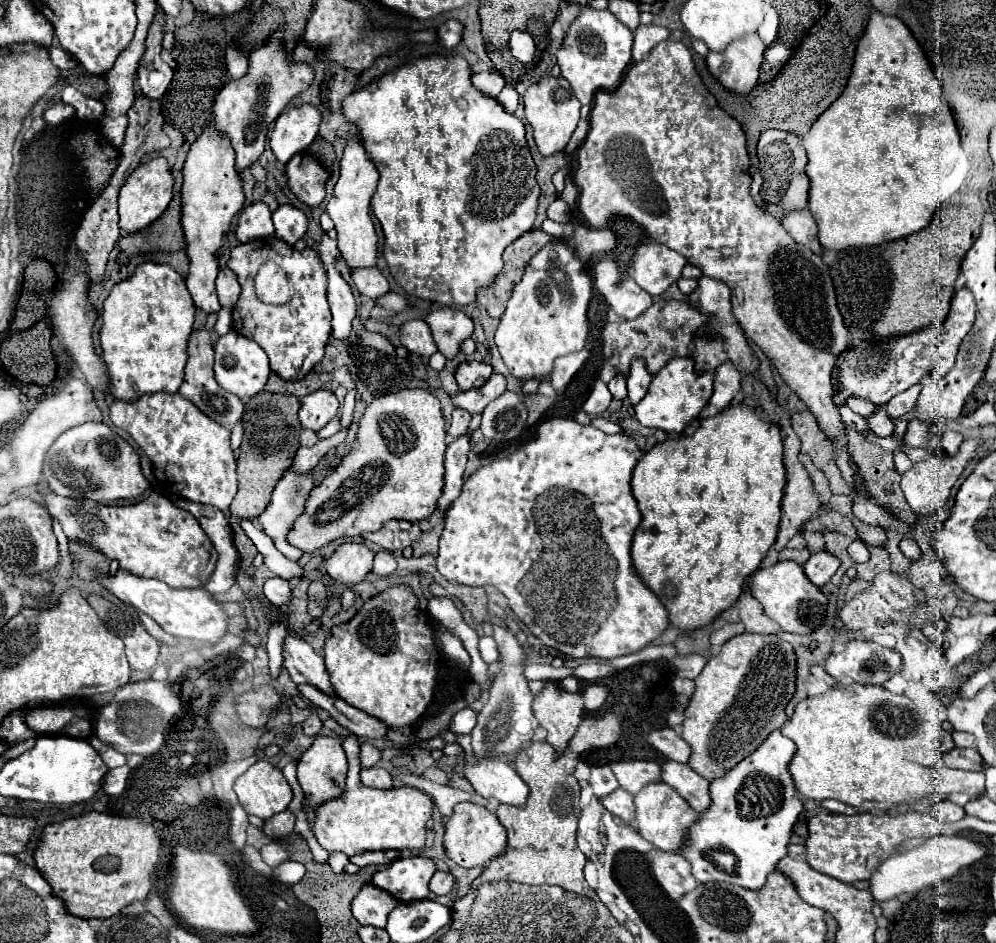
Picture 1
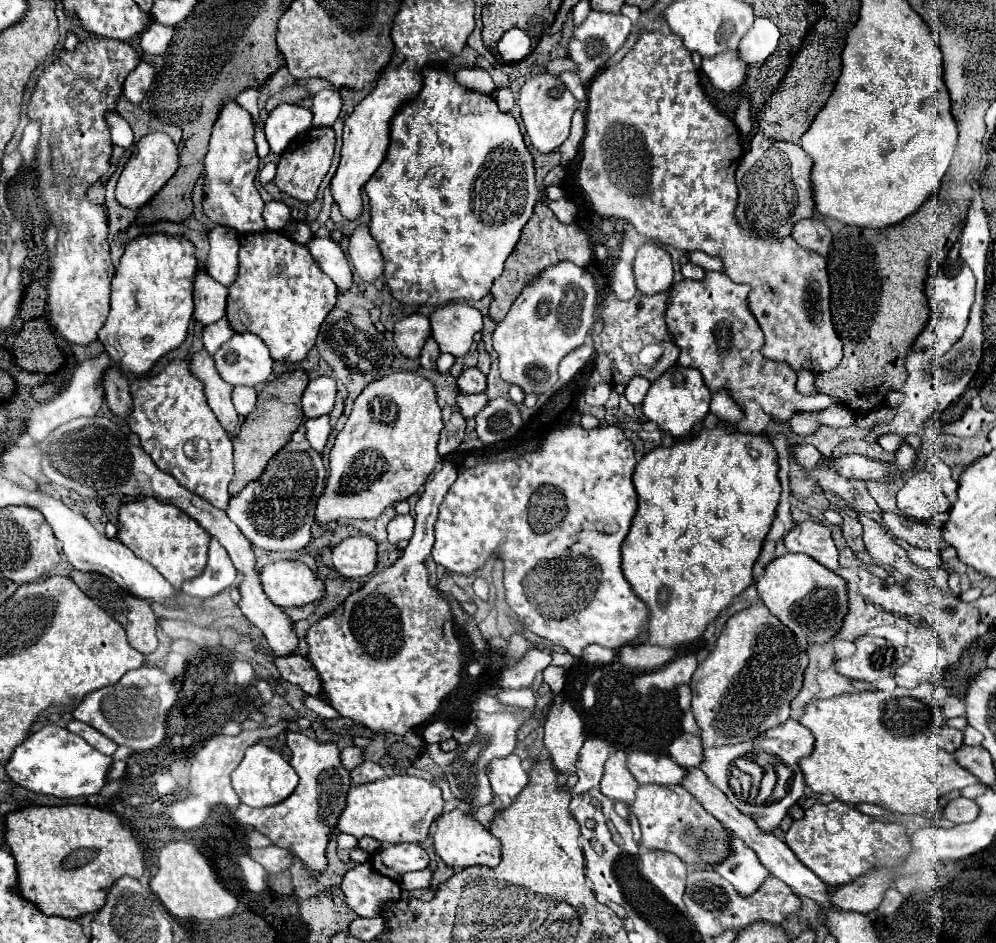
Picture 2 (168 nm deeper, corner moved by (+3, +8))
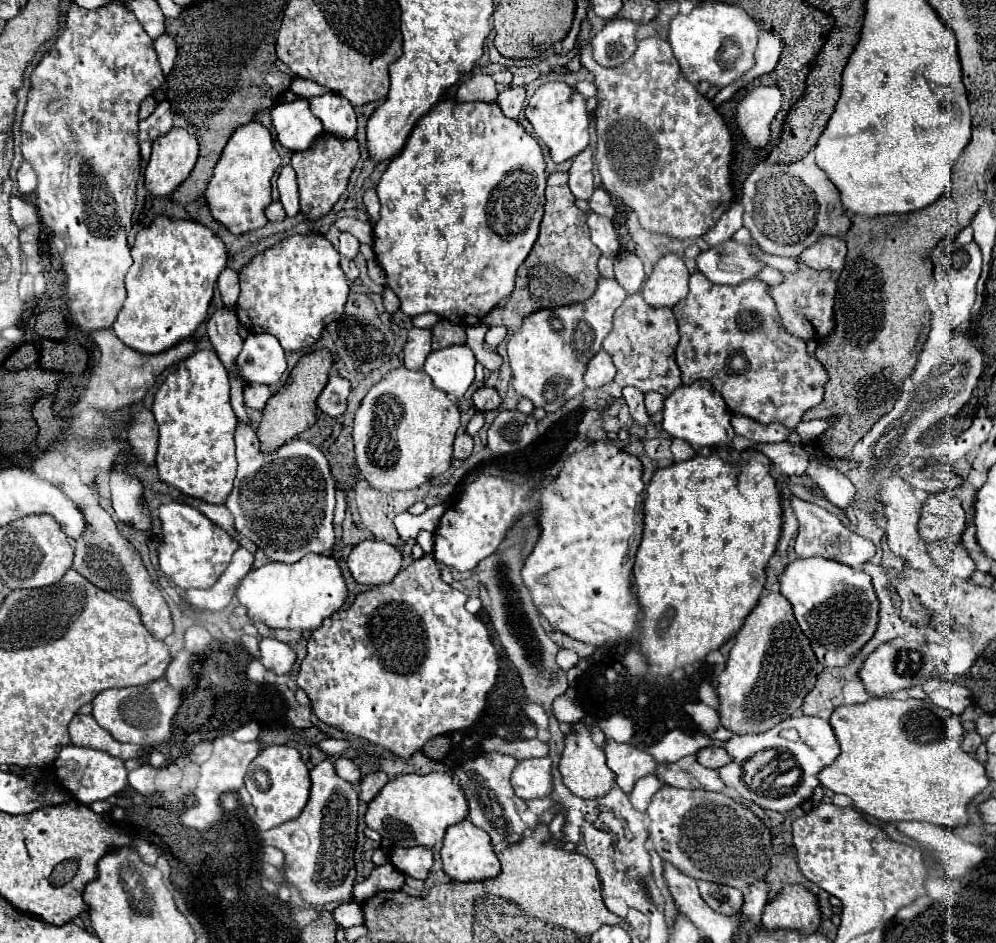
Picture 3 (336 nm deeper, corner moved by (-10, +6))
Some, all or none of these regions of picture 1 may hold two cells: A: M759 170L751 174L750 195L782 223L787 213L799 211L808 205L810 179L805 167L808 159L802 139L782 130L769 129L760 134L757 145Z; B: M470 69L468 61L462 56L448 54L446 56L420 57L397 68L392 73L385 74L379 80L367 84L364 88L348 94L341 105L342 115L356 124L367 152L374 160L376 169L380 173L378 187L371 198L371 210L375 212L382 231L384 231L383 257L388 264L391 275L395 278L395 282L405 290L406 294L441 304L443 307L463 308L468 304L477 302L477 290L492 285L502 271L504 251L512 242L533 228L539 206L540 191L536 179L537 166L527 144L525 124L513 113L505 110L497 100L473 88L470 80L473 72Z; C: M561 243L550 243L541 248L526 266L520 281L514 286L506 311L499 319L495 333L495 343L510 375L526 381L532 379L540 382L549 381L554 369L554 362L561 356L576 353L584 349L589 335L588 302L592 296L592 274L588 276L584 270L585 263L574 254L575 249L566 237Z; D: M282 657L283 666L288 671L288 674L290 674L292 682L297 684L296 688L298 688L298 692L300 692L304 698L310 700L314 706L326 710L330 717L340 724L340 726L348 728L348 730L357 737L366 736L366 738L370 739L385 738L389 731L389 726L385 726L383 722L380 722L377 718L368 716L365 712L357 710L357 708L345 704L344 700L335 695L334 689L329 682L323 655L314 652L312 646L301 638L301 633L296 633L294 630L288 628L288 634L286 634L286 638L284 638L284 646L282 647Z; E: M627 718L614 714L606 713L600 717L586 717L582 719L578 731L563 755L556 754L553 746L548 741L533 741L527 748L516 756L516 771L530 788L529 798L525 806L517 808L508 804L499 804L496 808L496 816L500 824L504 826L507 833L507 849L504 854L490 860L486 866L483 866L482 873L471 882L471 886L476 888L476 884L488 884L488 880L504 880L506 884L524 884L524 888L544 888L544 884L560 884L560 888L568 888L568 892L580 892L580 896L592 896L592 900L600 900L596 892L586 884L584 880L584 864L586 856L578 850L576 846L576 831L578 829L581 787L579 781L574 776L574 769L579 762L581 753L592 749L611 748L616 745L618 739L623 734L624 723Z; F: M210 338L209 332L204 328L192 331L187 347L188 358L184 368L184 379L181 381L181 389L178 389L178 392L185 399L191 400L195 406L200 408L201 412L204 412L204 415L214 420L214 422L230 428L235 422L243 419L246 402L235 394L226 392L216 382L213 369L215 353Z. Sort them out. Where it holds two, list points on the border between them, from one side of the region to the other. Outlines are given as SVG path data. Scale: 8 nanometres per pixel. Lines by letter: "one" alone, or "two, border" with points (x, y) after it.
A: one
B: one
C: one
D: two, border (297, 684), (311, 683), (322, 691), (334, 695)
E: one
F: one

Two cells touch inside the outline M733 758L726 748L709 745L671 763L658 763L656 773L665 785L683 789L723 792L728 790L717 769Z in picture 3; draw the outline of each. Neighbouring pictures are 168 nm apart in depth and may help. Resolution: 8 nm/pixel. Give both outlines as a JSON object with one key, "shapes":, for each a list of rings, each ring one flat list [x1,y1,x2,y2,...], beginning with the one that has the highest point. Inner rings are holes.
{"shapes":[[[709,745,699,750,697,760,702,763,702,766,717,770,722,768,722,766,726,766,726,764,730,764,733,758,728,754,725,747,721,748,720,746]],[[697,753,671,763,658,763,656,773,665,785,683,789,723,792,728,790,719,772,702,766]]]}

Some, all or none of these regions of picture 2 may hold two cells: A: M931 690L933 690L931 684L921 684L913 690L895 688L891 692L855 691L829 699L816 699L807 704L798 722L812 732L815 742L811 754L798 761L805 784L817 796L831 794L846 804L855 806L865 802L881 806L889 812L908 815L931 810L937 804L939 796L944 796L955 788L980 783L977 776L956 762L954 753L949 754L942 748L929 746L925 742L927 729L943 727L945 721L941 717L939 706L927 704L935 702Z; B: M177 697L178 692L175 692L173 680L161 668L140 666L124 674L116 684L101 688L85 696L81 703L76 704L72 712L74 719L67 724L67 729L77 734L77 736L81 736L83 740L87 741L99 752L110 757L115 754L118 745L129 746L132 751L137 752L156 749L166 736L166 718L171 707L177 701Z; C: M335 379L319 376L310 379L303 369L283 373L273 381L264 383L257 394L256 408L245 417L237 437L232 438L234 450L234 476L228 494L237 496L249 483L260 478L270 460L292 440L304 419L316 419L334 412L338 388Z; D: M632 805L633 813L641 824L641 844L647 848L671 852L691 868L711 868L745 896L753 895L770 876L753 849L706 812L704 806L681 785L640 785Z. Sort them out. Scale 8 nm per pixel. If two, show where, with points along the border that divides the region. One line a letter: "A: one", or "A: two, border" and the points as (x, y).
A: one
B: two, border (73, 719), (92, 725), (117, 745)
C: two, border (310, 379), (300, 400), (304, 418)
D: two, border (727, 830), (726, 854), (716, 860), (711, 867)

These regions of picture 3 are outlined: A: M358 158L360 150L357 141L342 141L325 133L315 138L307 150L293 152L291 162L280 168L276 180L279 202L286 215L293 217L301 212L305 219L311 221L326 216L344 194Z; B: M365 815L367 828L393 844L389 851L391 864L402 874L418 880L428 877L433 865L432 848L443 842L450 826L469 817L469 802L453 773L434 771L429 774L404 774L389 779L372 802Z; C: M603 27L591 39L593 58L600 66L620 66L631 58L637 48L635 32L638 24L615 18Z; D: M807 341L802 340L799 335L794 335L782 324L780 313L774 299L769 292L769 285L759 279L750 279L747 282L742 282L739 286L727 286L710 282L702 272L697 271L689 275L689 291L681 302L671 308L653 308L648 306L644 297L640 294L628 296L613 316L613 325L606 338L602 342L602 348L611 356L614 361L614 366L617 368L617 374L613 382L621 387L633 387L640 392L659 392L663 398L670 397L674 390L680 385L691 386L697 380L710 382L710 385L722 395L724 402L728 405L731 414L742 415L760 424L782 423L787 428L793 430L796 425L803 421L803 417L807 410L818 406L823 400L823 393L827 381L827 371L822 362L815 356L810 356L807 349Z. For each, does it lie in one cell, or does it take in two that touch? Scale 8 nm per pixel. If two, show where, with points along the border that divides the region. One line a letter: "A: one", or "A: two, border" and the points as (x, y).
A: two, border (289, 165), (296, 176), (300, 211)
B: two, border (393, 847), (396, 845), (402, 847), (421, 845), (430, 849)
C: one
D: two, border (672, 309), (679, 335), (674, 348), (674, 356), (680, 370), (682, 384)

